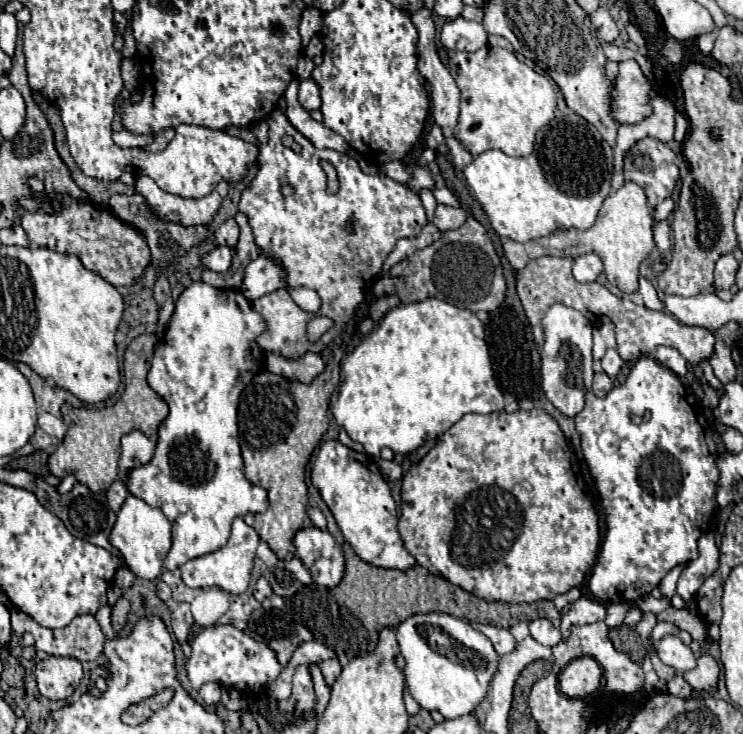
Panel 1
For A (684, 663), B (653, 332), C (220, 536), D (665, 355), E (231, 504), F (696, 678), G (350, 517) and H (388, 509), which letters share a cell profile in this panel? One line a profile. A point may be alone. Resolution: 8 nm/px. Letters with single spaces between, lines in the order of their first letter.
A
B
C E
D
F
G H

